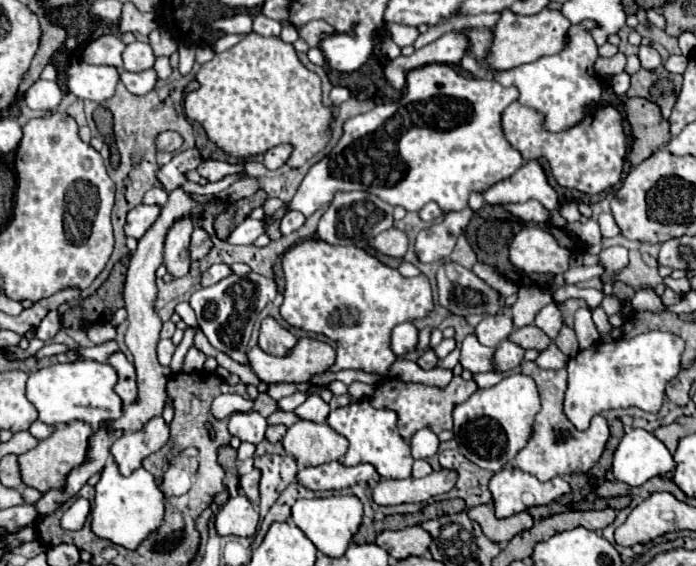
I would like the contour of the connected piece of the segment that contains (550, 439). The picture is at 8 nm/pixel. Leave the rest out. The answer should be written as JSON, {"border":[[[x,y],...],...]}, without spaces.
{"border":[[[531,361],[521,363],[521,373],[531,377],[537,383],[539,397],[543,409],[535,415],[533,435],[525,449],[521,449],[515,457],[515,467],[521,471],[527,471],[529,475],[535,475],[539,481],[551,481],[553,477],[569,477],[569,475],[581,475],[587,473],[603,455],[605,443],[609,439],[609,425],[605,417],[597,415],[593,417],[587,431],[577,431],[573,425],[569,425],[567,417],[563,415],[563,395],[567,389],[567,371],[545,371],[539,369]]]}

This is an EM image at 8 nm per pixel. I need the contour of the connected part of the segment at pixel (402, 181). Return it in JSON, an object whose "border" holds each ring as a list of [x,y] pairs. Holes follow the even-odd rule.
{"border":[[[433,63],[433,65],[425,65],[425,67],[419,67],[419,69],[413,69],[413,71],[407,73],[407,91],[405,91],[405,95],[403,95],[399,101],[387,103],[387,105],[377,105],[377,107],[371,109],[369,113],[355,115],[355,117],[351,117],[351,119],[347,119],[347,121],[343,123],[343,135],[341,135],[341,139],[339,139],[337,145],[329,151],[329,155],[325,155],[321,161],[317,161],[317,163],[307,171],[305,179],[301,181],[299,191],[295,193],[293,201],[289,203],[289,209],[301,211],[305,217],[309,217],[309,215],[315,213],[319,207],[329,205],[331,199],[333,199],[333,195],[335,195],[337,191],[355,191],[355,189],[373,193],[373,195],[381,197],[383,201],[387,201],[389,205],[399,205],[399,207],[403,207],[403,209],[407,209],[407,211],[421,211],[423,205],[427,205],[429,201],[437,201],[439,207],[441,207],[445,213],[447,213],[447,211],[463,209],[463,207],[467,207],[467,199],[469,199],[469,195],[471,195],[473,191],[479,191],[479,193],[487,191],[487,189],[489,189],[491,185],[495,185],[497,181],[503,181],[503,179],[511,177],[511,175],[523,165],[523,159],[521,159],[519,151],[515,151],[515,149],[507,143],[507,139],[503,137],[503,131],[501,131],[501,113],[503,113],[503,109],[505,109],[507,105],[511,105],[517,97],[519,97],[519,91],[517,91],[515,87],[503,87],[503,85],[499,85],[495,79],[463,77],[463,75],[457,73],[451,65]],[[427,121],[435,121],[435,123],[437,123],[437,121],[443,121],[443,123],[447,123],[447,125],[445,125],[445,127],[441,127],[441,125],[427,125]]]}

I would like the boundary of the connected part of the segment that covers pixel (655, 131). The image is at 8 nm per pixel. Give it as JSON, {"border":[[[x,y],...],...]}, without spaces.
{"border":[[[643,97],[627,99],[625,113],[635,137],[629,155],[629,161],[635,167],[641,161],[645,161],[651,153],[663,149],[671,141],[671,131],[659,107],[655,107],[655,103],[651,103],[649,99]]]}

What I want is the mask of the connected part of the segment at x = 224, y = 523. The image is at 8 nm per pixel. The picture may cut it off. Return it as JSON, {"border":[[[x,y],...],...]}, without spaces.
{"border":[[[237,495],[219,509],[215,517],[217,535],[237,535],[237,537],[253,537],[257,531],[259,511],[257,507],[245,497]]]}

